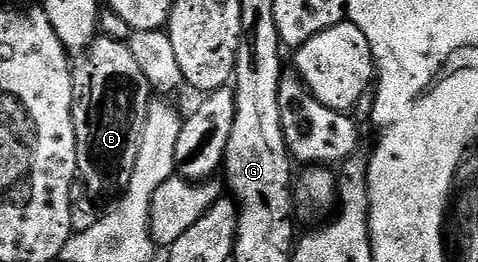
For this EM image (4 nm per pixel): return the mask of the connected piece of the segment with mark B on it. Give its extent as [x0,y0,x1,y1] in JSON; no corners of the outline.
[73,36,153,199]

